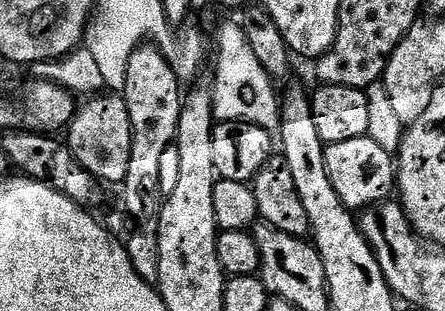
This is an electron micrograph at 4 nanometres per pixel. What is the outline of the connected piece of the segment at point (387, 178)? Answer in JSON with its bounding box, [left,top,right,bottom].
[326,136,395,211]

